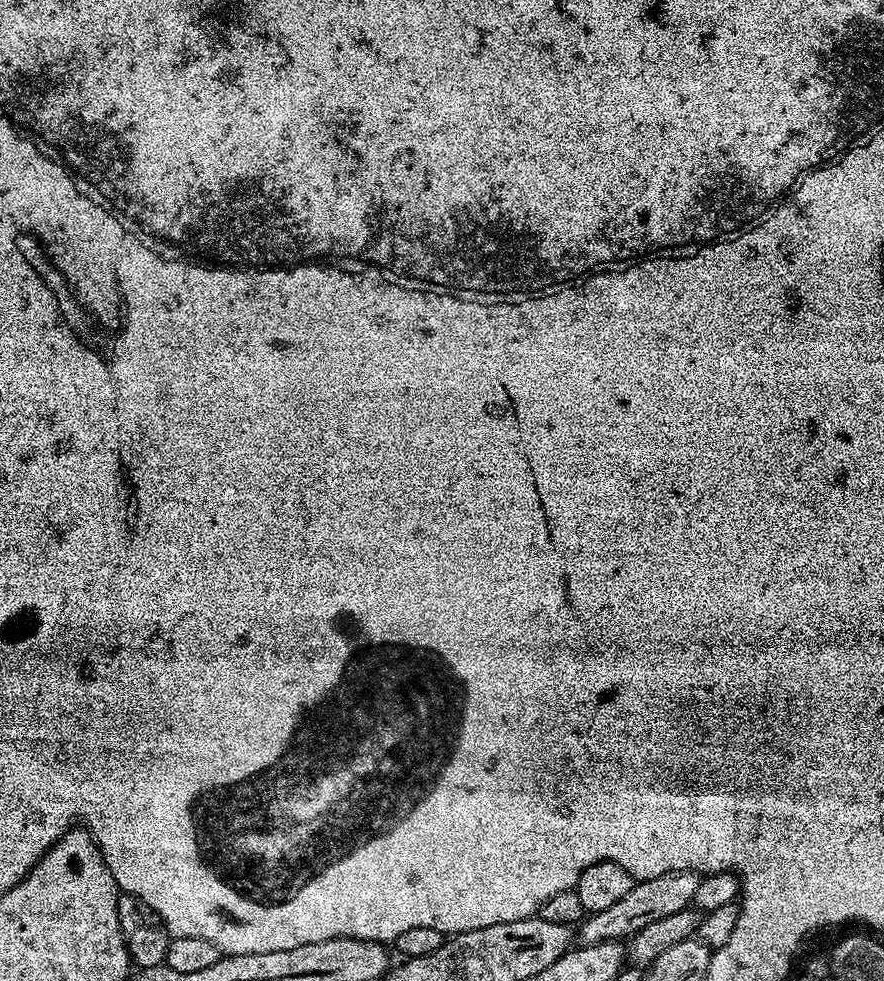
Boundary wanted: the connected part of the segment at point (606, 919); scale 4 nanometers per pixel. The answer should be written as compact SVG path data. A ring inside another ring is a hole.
M671 872L662 874L659 878L650 878L633 883L630 894L624 895L615 906L607 910L585 915L578 925L578 940L580 944L597 944L611 940L627 941L638 930L650 926L650 922L659 922L669 914L678 914L678 910L689 907L698 891L701 877L694 872Z

